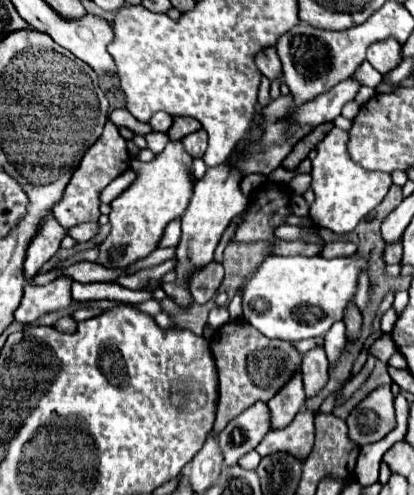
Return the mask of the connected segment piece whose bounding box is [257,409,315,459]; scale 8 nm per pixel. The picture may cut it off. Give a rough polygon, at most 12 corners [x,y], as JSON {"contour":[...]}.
{"contour":[[301,409],[285,429],[257,445],[265,457],[291,451],[305,459],[313,447],[313,411]]}

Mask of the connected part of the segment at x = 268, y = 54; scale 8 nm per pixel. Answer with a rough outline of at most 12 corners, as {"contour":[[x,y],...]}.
{"contour":[[265,47],[255,55],[257,69],[275,79],[281,75],[277,49]]}

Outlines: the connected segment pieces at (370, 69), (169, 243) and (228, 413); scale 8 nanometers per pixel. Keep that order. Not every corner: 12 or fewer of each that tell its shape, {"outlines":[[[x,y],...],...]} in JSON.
{"outlines":[[[363,61],[351,77],[355,81],[377,87],[383,79],[379,71]],[[181,219],[163,231],[159,247],[175,247],[181,237]],[[243,321],[211,339],[213,429],[269,401],[301,365],[291,343]]]}

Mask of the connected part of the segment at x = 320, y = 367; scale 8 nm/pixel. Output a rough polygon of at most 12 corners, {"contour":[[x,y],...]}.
{"contour":[[323,345],[303,355],[307,397],[325,385],[329,361]]}

